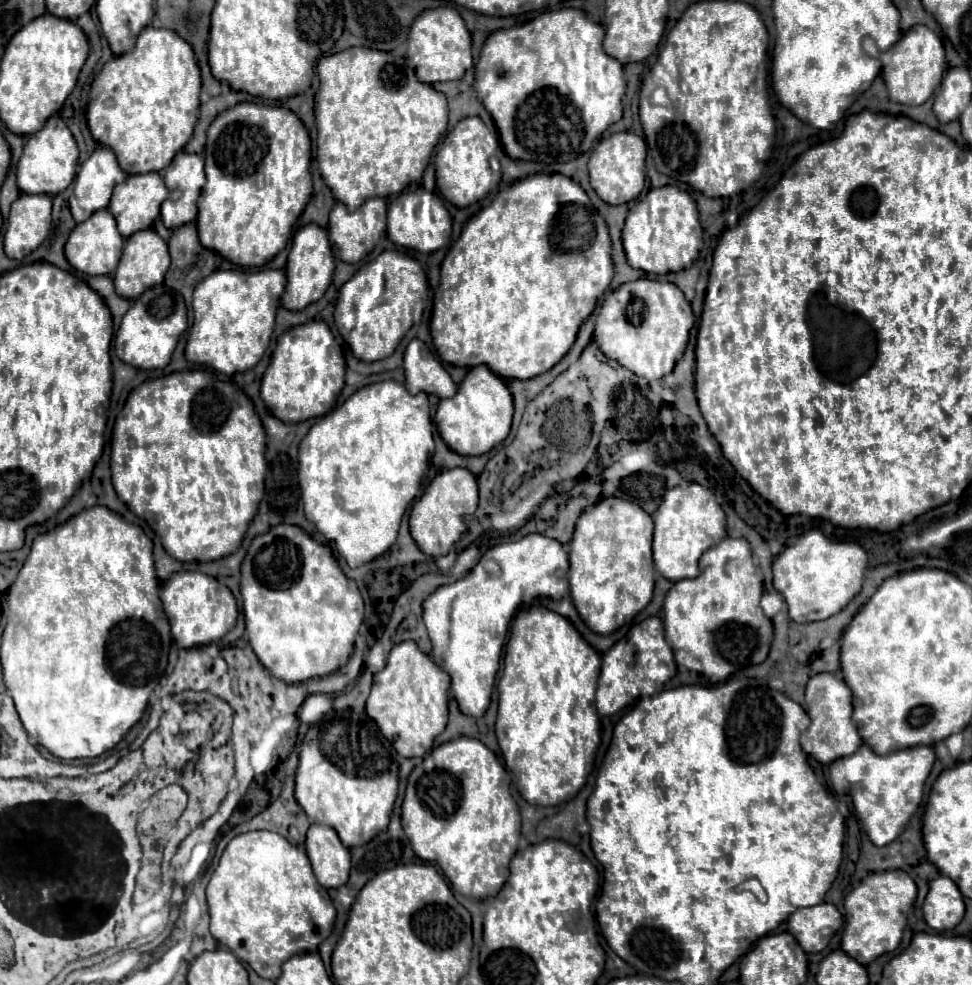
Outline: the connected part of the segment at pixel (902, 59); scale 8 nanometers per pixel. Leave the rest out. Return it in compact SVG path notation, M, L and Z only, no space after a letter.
M922 24L912 26L890 50L886 50L880 56L880 60L882 60L882 76L886 82L890 100L908 104L908 106L924 104L932 96L932 92L940 86L942 74L946 68L944 46L940 38Z

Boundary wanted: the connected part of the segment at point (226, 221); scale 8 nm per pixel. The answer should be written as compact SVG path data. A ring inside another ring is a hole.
M240 102L218 114L208 128L208 142L204 150L206 186L202 190L202 198L198 198L196 218L200 244L240 266L264 266L282 252L288 244L294 222L312 194L310 154L310 136L302 120L290 108Z

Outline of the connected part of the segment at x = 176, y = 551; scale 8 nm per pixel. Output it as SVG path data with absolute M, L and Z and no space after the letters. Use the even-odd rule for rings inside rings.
M184 370L184 372L172 372L168 376L150 380L140 384L126 400L126 406L122 408L122 412L116 418L114 424L114 436L112 436L112 484L114 490L118 494L118 498L140 518L144 518L148 522L148 526L160 536L164 550L180 560L180 562L212 562L218 558L224 558L228 554L234 554L240 544L242 538L248 530L250 520L254 518L254 514L258 512L258 504L264 496L265 478L268 472L266 458L266 432L262 428L262 422L258 418L258 414L254 412L252 400L232 382L222 382L218 380L214 374L204 372L204 370Z

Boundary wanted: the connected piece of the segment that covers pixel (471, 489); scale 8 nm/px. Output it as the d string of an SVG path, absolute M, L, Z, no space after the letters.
M466 468L444 470L430 482L423 495L413 503L410 510L410 534L424 554L432 558L444 556L452 550L452 546L460 540L460 536L468 528L468 522L476 506L478 506L476 476Z

